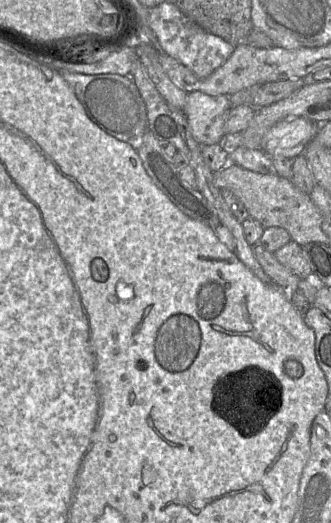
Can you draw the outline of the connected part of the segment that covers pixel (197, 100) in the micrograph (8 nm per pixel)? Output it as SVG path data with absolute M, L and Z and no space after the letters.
M189 92L183 111L194 140L201 146L224 142L224 116L230 107L229 96Z

